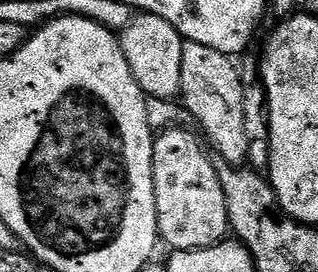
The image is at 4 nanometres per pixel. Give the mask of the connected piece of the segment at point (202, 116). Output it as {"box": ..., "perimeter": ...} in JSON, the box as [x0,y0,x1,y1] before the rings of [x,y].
{"box":[181,42,251,165],"perimeter":[[[184,42],[181,53],[181,103],[188,116],[199,122],[199,127],[211,138],[214,154],[222,162],[236,165],[246,164],[247,150],[251,139],[247,136],[247,114],[245,106],[245,84],[240,68],[233,64],[232,56],[217,53],[209,45]]]}

